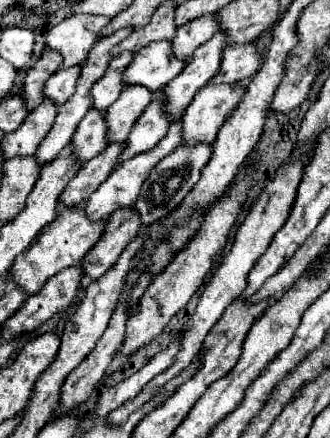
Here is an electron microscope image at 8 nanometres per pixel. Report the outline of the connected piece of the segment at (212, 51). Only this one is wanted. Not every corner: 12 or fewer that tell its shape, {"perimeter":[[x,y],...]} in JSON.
{"perimeter":[[216,32],[162,88],[172,122],[218,74],[228,34]]}

